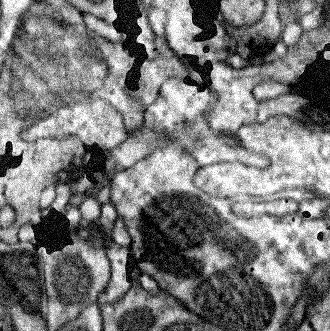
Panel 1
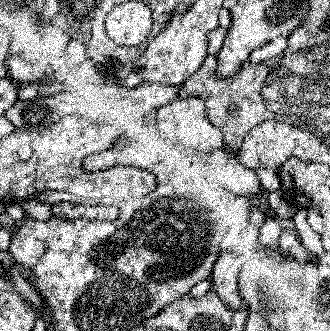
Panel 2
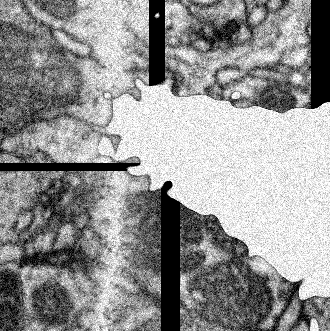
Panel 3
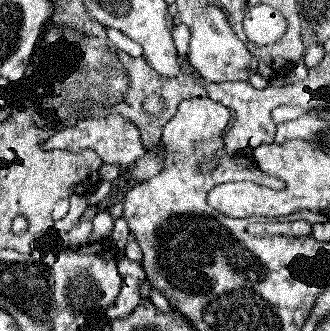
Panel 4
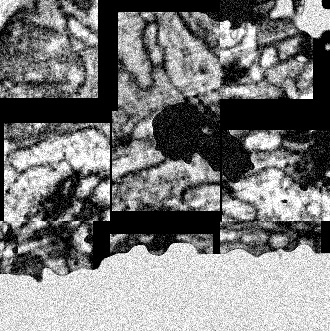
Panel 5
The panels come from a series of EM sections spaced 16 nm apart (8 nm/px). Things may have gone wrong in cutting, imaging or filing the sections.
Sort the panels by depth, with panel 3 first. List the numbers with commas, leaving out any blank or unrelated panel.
3, 4, 1, 2, 5

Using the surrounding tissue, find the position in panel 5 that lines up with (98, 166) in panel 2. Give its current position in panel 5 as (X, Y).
(239, 215)

